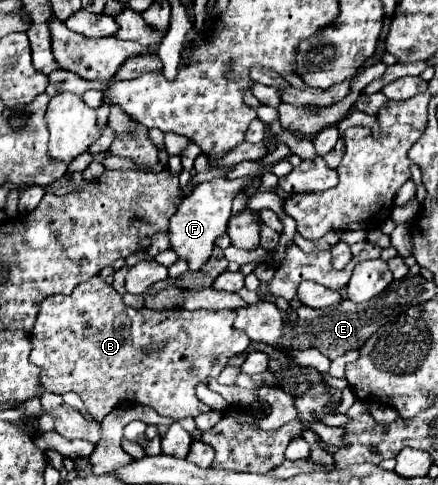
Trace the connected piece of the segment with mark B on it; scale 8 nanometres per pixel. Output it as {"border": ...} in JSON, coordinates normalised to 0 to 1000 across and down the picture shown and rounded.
{"border":[[[210,571],[205,579],[178,588],[164,608],[123,608],[96,625],[87,662],[73,682],[73,728],[68,744],[91,757],[91,790],[128,810],[178,810],[219,868],[233,868],[260,835],[274,827],[311,827],[320,835],[338,835],[356,843],[365,856],[393,864],[420,860],[452,860],[457,852],[479,847],[443,806],[443,794],[475,777],[498,777],[511,761],[516,744],[530,732],[562,724],[571,699],[562,687],[534,678],[539,641],[507,637],[507,641],[425,641],[425,637],[393,637],[393,641],[352,641],[352,637],[301,637],[283,629],[279,608],[260,600],[233,571]]]}

